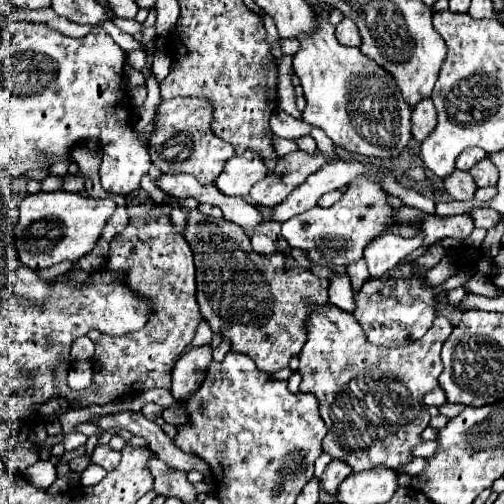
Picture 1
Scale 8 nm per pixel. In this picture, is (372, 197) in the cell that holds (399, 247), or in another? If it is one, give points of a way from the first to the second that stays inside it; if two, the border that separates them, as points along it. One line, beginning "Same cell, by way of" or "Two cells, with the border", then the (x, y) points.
Two cells, with the border (363, 258), (365, 248), (381, 234), (393, 231), (395, 234), (410, 238), (417, 234), (417, 227)

